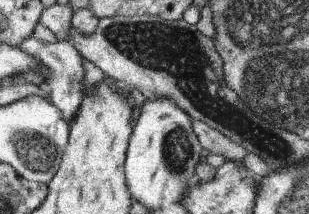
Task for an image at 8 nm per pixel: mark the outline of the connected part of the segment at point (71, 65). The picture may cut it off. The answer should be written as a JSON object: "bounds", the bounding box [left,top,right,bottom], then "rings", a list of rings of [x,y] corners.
{"bounds":[17,37,85,123],"rings":[[[29,37],[25,38],[25,40],[21,40],[21,42],[17,44],[17,48],[21,50],[21,52],[39,60],[48,68],[49,75],[44,85],[47,98],[59,108],[61,118],[63,118],[65,122],[70,123],[71,120],[75,118],[75,112],[77,112],[77,108],[79,108],[79,104],[81,104],[83,98],[83,88],[85,88],[83,85],[83,56],[75,50],[75,47],[72,46],[69,40],[57,40],[49,44]]]}

